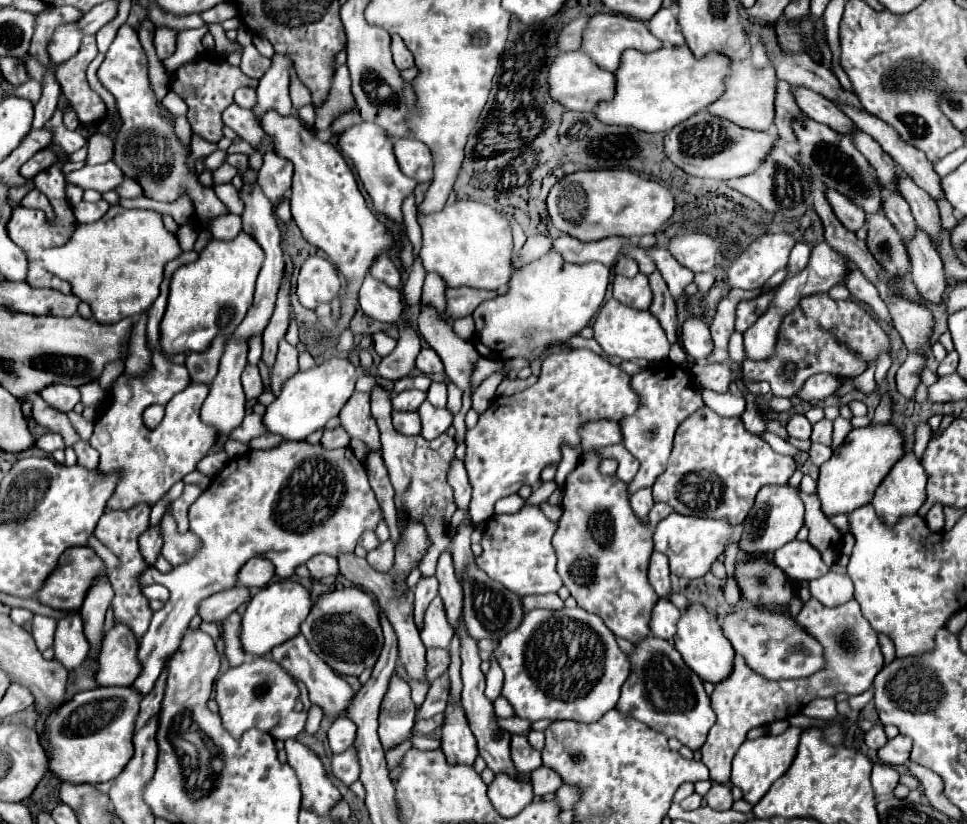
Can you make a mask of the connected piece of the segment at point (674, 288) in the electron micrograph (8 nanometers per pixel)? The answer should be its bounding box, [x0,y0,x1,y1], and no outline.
[647,248,693,298]

